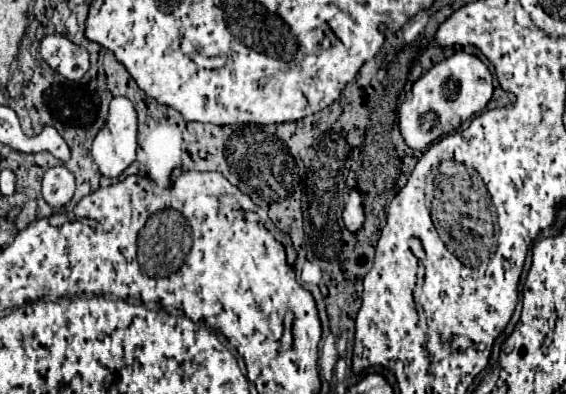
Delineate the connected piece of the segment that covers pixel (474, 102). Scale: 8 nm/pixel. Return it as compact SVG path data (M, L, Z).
M454 53L452 57L436 63L412 85L404 103L400 105L398 127L406 145L422 151L432 141L454 133L464 121L486 107L492 97L492 89L492 75L476 55Z

